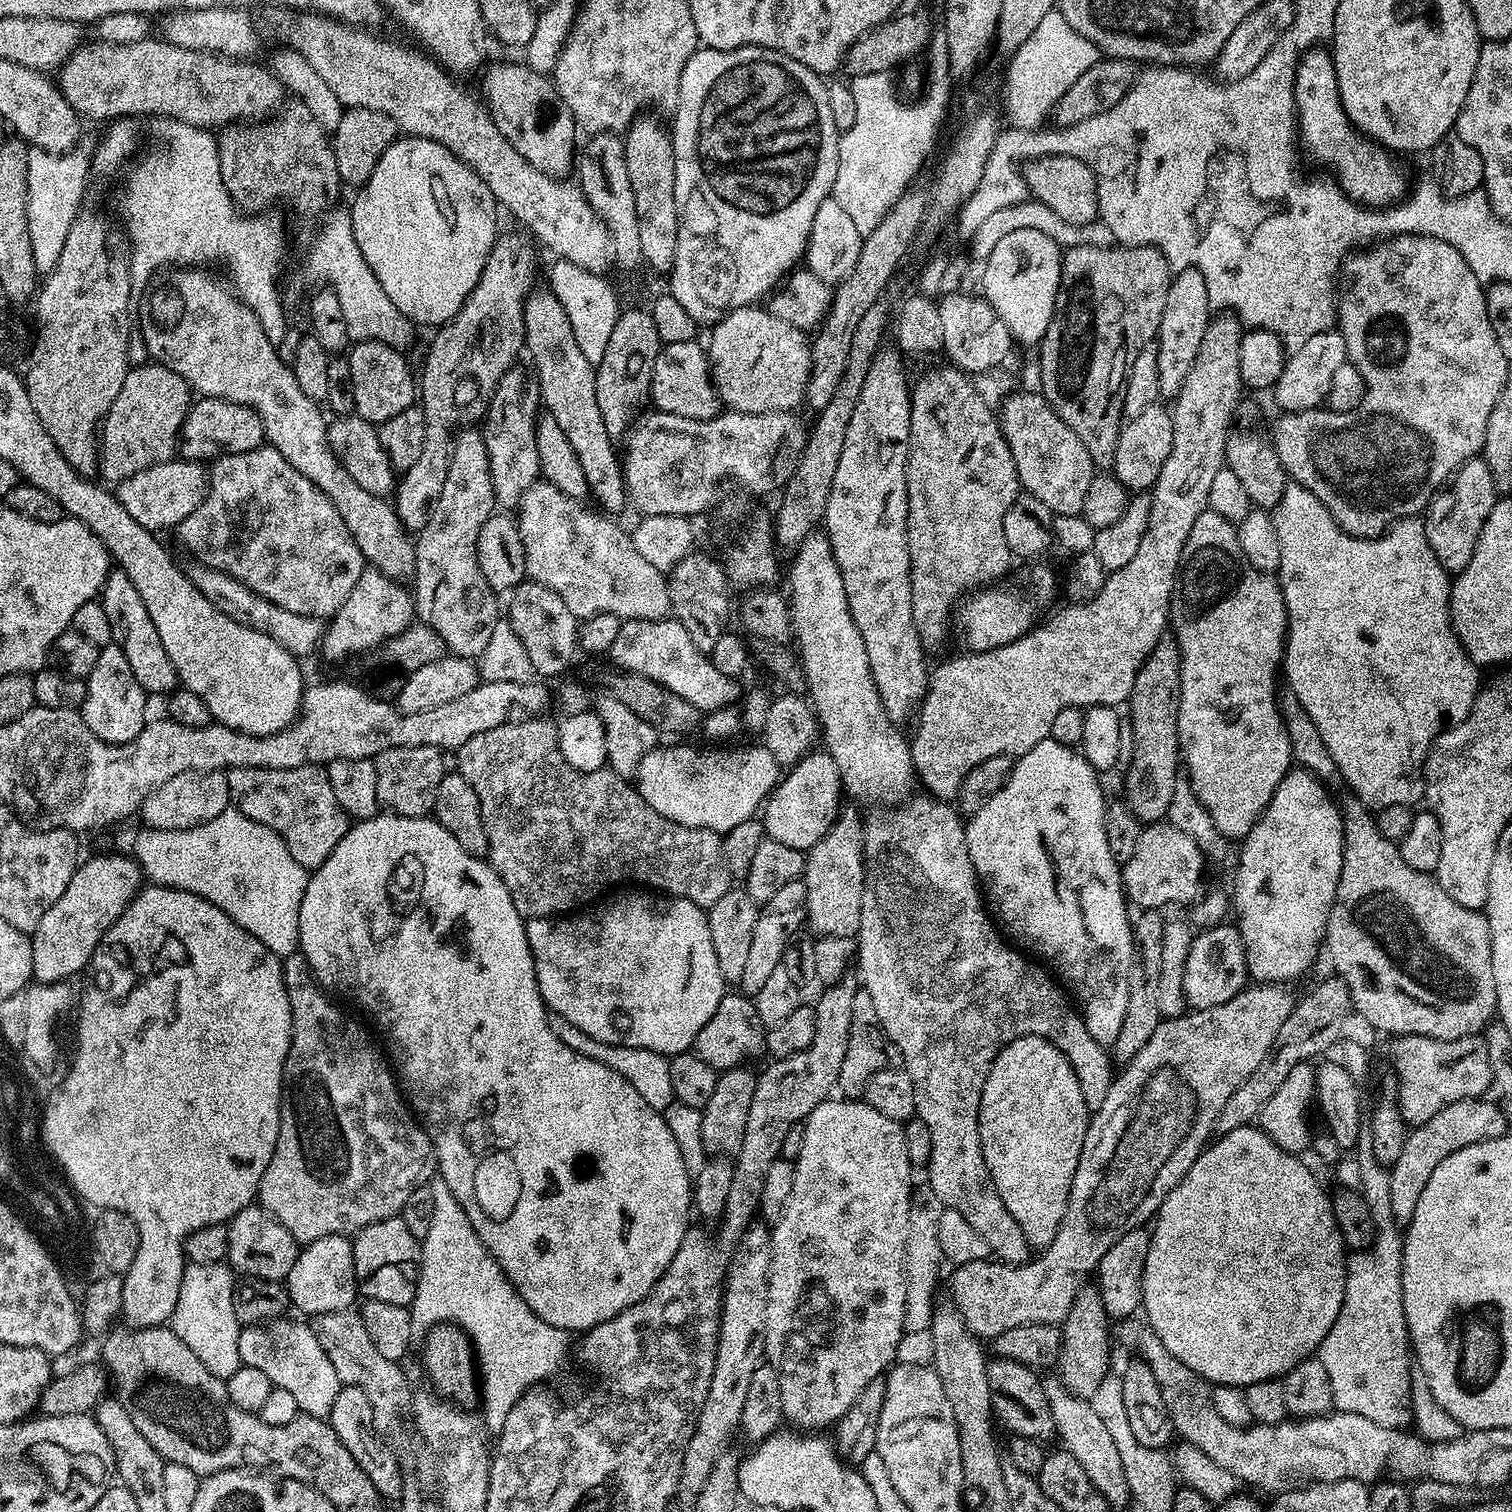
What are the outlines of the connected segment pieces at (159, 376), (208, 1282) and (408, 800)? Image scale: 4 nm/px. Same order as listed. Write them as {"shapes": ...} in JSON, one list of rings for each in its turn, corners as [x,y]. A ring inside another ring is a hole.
{"shapes":[[[[147,363],[141,368],[129,367],[126,382],[122,382],[122,390],[118,398],[114,398],[112,409],[104,417],[98,433],[99,471],[102,476],[104,472],[105,481],[119,482],[152,464],[166,463],[177,455],[180,431],[192,409],[194,393],[181,376],[174,374],[174,370],[164,364]]],[[[225,1263],[185,1265],[178,1300],[169,1320],[172,1332],[193,1350],[202,1364],[216,1377],[227,1380],[242,1366],[240,1363],[241,1325],[234,1312],[233,1290],[236,1276]]],[[[434,745],[398,746],[378,753],[374,759],[381,805],[397,816],[428,816],[436,806],[438,782],[446,774],[444,756]]]]}

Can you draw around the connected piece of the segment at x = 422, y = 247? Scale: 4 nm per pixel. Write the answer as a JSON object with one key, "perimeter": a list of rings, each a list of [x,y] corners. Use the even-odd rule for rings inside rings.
{"perimeter":[[[401,135],[378,158],[374,174],[360,185],[355,196],[356,201],[350,205],[354,242],[358,242],[362,258],[370,262],[370,270],[382,282],[382,290],[386,290],[390,302],[417,326],[439,326],[452,320],[462,310],[470,290],[478,286],[478,278],[498,235],[498,205],[490,194],[490,186],[478,178],[473,168],[450,154],[446,146],[430,138]]]}

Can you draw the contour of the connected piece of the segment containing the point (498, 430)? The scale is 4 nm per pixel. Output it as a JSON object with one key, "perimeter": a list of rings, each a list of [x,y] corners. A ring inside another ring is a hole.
{"perimeter":[[[514,366],[498,382],[482,421],[484,445],[490,462],[490,482],[501,509],[515,509],[522,494],[526,494],[526,490],[541,479],[536,445],[536,421],[541,412],[540,386],[536,383],[535,375]]]}

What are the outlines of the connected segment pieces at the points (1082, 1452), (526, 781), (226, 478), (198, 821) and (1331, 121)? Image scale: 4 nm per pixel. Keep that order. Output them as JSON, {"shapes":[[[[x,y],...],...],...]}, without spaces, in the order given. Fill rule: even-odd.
{"shapes":[[[[1059,1378],[1043,1381],[1046,1402],[1050,1402],[1050,1414],[1054,1414],[1056,1436],[1061,1440],[1063,1451],[1068,1452],[1086,1470],[1086,1478],[1094,1482],[1098,1494],[1106,1498],[1109,1509],[1124,1508],[1130,1504],[1132,1491],[1126,1482],[1126,1470],[1122,1470],[1122,1457],[1119,1456],[1106,1425],[1098,1418],[1091,1400],[1083,1400],[1070,1394],[1066,1386],[1062,1386]]],[[[516,718],[502,723],[485,733],[475,734],[455,753],[455,771],[478,794],[482,826],[486,826],[488,839],[487,859],[502,878],[506,890],[510,890],[510,898],[520,915],[555,918],[568,914],[595,901],[603,888],[611,884],[624,886],[627,880],[665,896],[686,898],[705,910],[712,908],[730,890],[721,833],[688,828],[664,818],[650,808],[625,777],[607,766],[593,772],[574,770],[560,753],[557,721],[544,719]]],[[[271,446],[255,448],[242,454],[218,456],[211,461],[210,483],[204,500],[189,517],[174,528],[174,534],[184,543],[185,550],[190,555],[196,556],[192,558],[199,563],[206,564],[210,568],[217,568],[227,576],[242,581],[250,590],[262,594],[262,598],[266,598],[270,602],[282,606],[282,610],[290,610],[294,614],[306,614],[321,618],[335,616],[336,611],[342,606],[342,602],[346,602],[346,598],[350,598],[350,590],[354,590],[354,582],[358,582],[358,578],[366,567],[363,554],[358,550],[350,530],[346,530],[346,522],[342,522],[342,514],[338,514],[338,510],[334,510],[334,502],[330,502],[330,498],[326,498],[326,494],[322,494],[322,490],[318,490],[318,486],[314,486],[314,482],[310,482],[310,478],[298,474],[298,470],[294,470],[294,466],[290,466],[290,462],[286,462],[286,458],[282,458],[282,454],[278,454],[278,450]]],[[[223,771],[215,772],[186,772],[180,773],[164,786],[159,786],[142,802],[138,816],[144,819],[143,823],[158,830],[190,830],[194,826],[202,826],[202,822],[210,822],[210,818],[218,818],[222,810],[230,806],[228,794],[228,777]]],[[[1320,46],[1309,48],[1296,65],[1299,143],[1314,163],[1333,172],[1335,183],[1355,204],[1373,210],[1390,208],[1409,195],[1410,180],[1404,177],[1403,166],[1389,149],[1380,147],[1377,141],[1369,140],[1363,132],[1352,127],[1338,94],[1334,62],[1322,49]]]]}

